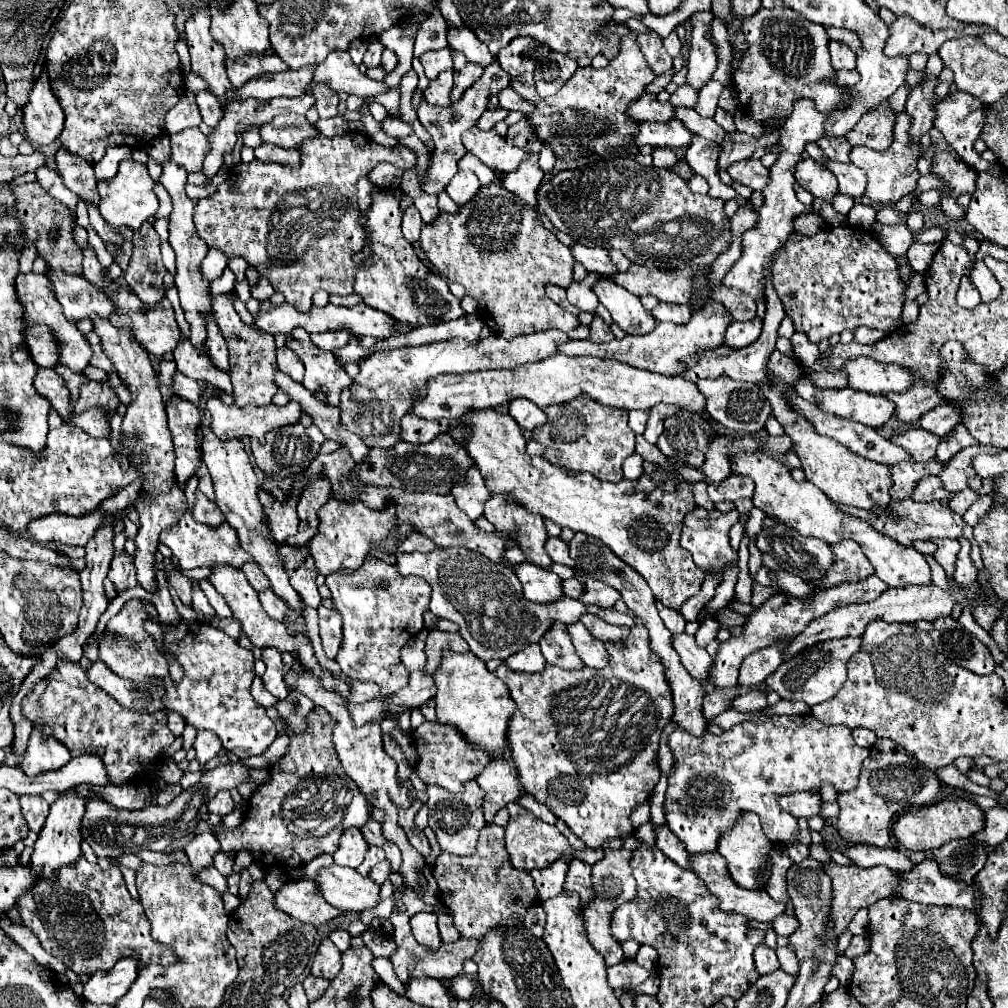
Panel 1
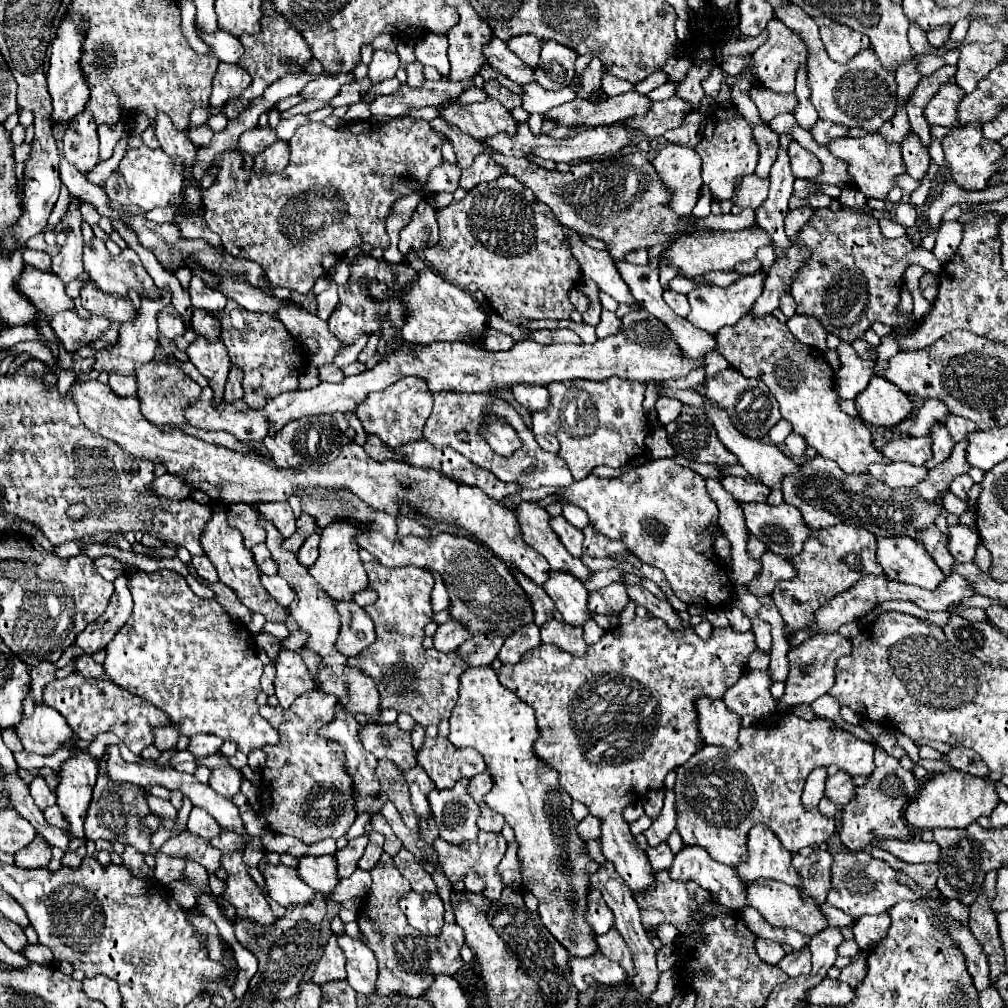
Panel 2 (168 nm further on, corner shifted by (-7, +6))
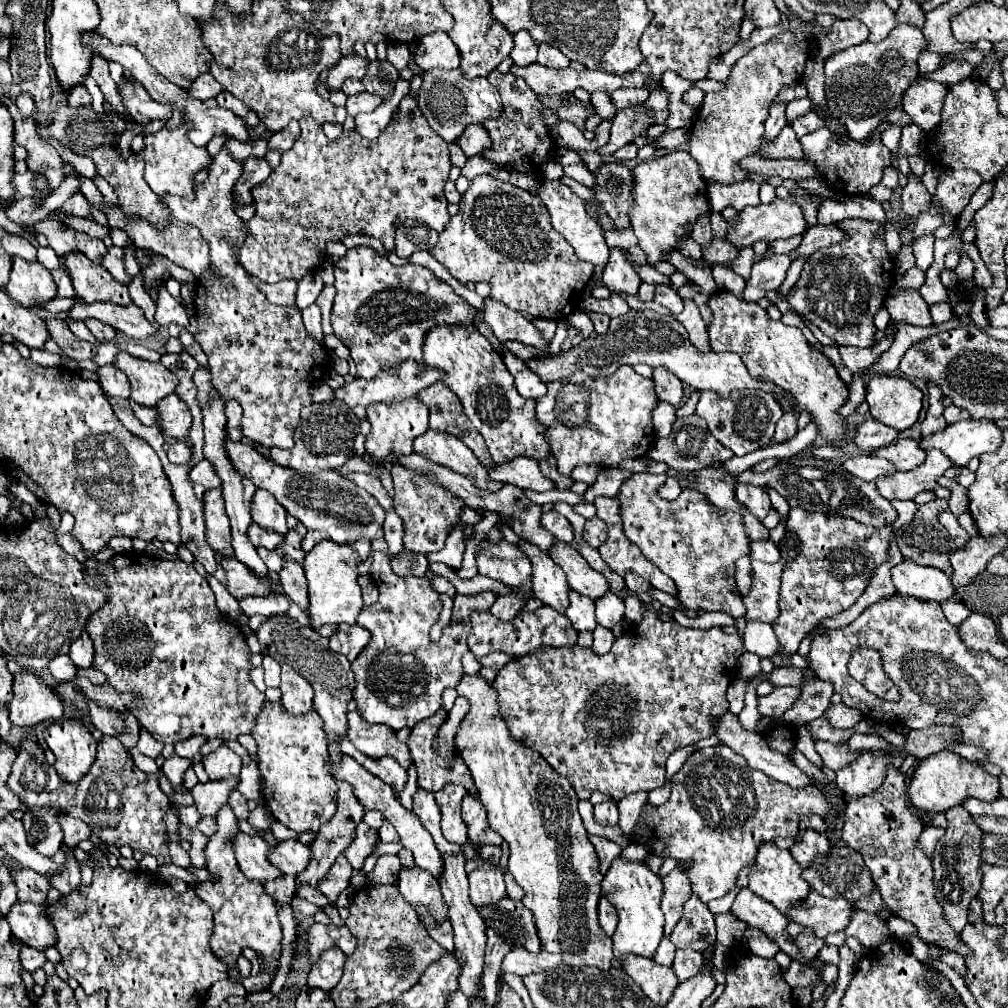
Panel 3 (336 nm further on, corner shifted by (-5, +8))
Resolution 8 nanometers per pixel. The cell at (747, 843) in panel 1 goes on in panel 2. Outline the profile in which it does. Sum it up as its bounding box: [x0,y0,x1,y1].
[738,824,802,884]

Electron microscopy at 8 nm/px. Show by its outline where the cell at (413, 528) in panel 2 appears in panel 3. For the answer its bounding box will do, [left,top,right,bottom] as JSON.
[384,512,404,554]

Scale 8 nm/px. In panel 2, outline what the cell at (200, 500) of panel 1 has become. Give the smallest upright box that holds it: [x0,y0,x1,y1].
[228,504,266,548]

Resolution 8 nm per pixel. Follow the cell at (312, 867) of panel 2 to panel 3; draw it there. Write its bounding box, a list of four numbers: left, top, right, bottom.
[268,840,312,876]

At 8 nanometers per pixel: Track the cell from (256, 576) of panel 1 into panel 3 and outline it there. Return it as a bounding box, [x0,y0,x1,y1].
[256,548,282,572]

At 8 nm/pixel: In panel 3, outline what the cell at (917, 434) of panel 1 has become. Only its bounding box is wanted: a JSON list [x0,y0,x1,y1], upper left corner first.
[872,440,926,470]

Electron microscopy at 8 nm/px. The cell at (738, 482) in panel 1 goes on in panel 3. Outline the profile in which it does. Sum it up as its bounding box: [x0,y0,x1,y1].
[736,484,772,520]

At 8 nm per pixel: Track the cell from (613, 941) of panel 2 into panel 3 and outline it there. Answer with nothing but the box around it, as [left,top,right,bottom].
[622,954,678,1006]

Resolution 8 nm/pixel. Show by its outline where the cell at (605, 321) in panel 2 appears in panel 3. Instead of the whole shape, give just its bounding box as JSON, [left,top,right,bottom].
[588,314,610,334]

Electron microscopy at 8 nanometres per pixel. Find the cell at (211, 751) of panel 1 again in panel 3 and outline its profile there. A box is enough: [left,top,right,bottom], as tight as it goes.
[174,736,208,758]

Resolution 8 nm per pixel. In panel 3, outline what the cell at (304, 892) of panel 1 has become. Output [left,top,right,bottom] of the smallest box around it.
[234,834,284,882]

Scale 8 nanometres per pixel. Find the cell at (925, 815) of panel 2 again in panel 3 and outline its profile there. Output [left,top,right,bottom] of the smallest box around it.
[908,752,1000,818]

